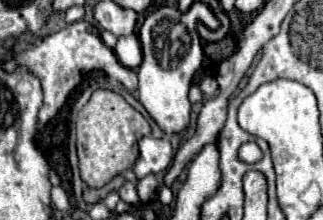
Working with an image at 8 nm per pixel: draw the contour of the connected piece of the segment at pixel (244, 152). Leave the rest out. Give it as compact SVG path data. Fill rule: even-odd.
M242 144L238 150L238 160L246 162L246 164L254 164L262 158L262 152L258 148L258 144Z

